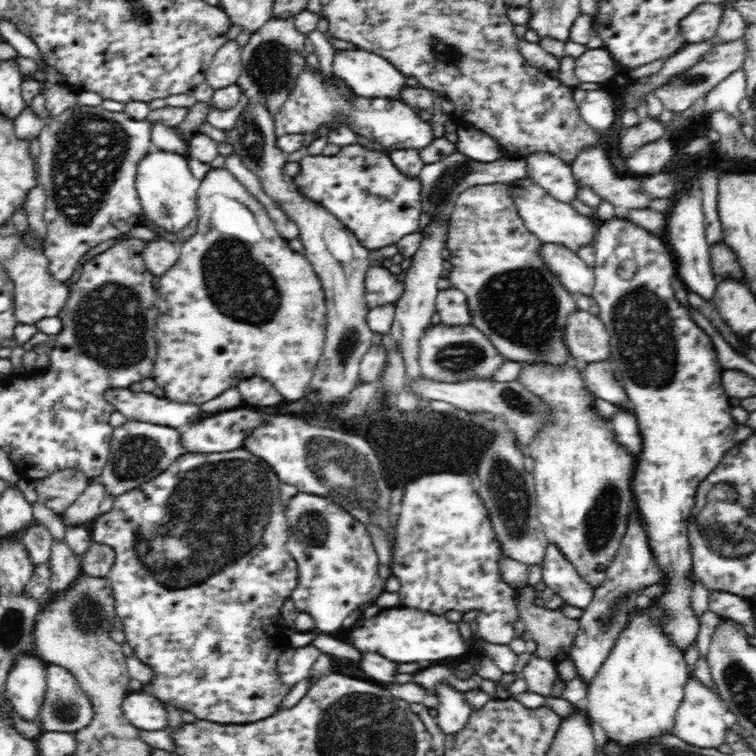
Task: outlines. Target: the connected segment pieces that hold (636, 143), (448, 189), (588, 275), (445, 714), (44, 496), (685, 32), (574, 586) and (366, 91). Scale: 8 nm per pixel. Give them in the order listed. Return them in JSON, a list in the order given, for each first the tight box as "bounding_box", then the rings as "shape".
[{"bounding_box":[620,117,664,157],"shape":[[[647,117],[641,123],[639,122],[637,125],[622,131],[620,154],[622,154],[622,157],[629,157],[635,151],[635,148],[662,139],[664,134],[664,125],[660,121]]]},{"bounding_box":[418,152,527,224],"shape":[[[455,152],[440,161],[424,165],[418,177],[422,184],[421,204],[424,213],[427,213],[432,220],[441,220],[444,224],[449,224],[454,203],[464,190],[478,185],[511,184],[516,180],[527,179],[526,159],[505,155],[494,162],[478,162],[460,152]]]},{"bounding_box":[540,243,595,298],"shape":[[[544,243],[540,248],[540,257],[568,292],[591,298],[595,272],[577,256],[577,252],[560,244]]]},{"bounding_box":[435,682,473,734],"shape":[[[446,682],[436,686],[438,715],[435,718],[438,727],[446,734],[458,734],[466,724],[473,709],[466,701],[465,692],[459,692]]]},{"bounding_box":[33,469,91,513],"shape":[[[62,469],[46,478],[33,481],[37,501],[53,510],[63,513],[85,491],[91,478],[76,469]]]},{"bounding_box":[679,4,723,44],"shape":[[[719,4],[698,5],[681,20],[679,31],[685,38],[685,42],[689,44],[710,40],[717,33],[722,15],[723,8]]]},{"bounding_box":[541,543,595,609],"shape":[[[552,543],[547,544],[544,560],[541,562],[542,581],[556,594],[559,594],[566,605],[585,609],[592,602],[595,588],[584,582],[576,567]]]},{"bounding_box":[333,47,412,99],"shape":[[[360,47],[336,52],[333,58],[333,74],[343,79],[355,95],[366,98],[400,99],[400,91],[412,83],[396,66],[392,66],[389,60],[382,58],[382,55]]]}]

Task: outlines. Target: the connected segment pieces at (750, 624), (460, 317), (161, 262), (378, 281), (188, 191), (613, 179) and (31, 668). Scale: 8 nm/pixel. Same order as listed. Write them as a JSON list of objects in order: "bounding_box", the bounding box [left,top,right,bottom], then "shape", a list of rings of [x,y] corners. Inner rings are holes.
[{"bounding_box":[709,592,755,636],"shape":[[[710,592],[709,609],[719,617],[735,620],[750,636],[755,636],[755,614],[750,600],[727,592]]]},{"bounding_box":[435,287,473,327],"shape":[[[454,287],[438,292],[435,309],[442,325],[448,327],[473,325],[466,294]]]},{"bounding_box":[142,241,180,275],"shape":[[[150,241],[142,250],[146,268],[154,275],[164,274],[170,267],[175,266],[180,258],[180,246],[168,241]]]},{"bounding_box":[364,266,404,308],"shape":[[[376,266],[366,270],[364,289],[366,289],[364,297],[368,307],[376,308],[385,304],[395,306],[404,292],[404,285],[388,271],[388,266]]]},{"bounding_box":[136,148,201,233],"shape":[[[154,148],[140,159],[136,173],[136,191],[138,192],[143,215],[154,225],[171,233],[178,233],[197,218],[198,190],[201,184],[196,180],[188,159],[182,153],[168,152]]]},{"bounding_box":[571,148,654,211],"shape":[[[584,148],[580,150],[580,155],[571,164],[571,173],[577,187],[588,187],[594,190],[598,197],[613,204],[618,211],[644,210],[649,209],[654,199],[650,199],[644,189],[642,189],[642,179],[632,177],[620,177],[614,171],[612,163],[608,159],[608,154],[602,148]]]},{"bounding_box":[6,652,46,725],"shape":[[[28,652],[16,657],[6,680],[6,698],[14,711],[39,725],[38,711],[46,698],[46,674],[45,664]]]}]

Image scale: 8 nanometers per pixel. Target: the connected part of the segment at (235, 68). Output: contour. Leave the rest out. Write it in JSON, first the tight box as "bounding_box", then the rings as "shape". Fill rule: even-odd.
{"bounding_box":[205,41,243,89],"shape":[[[236,41],[226,42],[214,54],[205,74],[206,82],[214,89],[236,84],[238,76],[243,71],[241,61],[242,47]]]}

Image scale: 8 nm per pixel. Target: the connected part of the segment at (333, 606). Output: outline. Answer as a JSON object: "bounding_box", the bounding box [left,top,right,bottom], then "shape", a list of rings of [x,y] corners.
{"bounding_box":[285,492,385,636],"shape":[[[298,492],[288,501],[285,519],[289,530],[286,546],[298,567],[297,585],[290,596],[295,609],[298,613],[305,612],[314,619],[313,630],[316,632],[312,636],[339,631],[349,614],[374,603],[375,598],[385,591],[385,579],[378,575],[380,561],[371,536],[364,523],[330,498],[305,492]]]}

